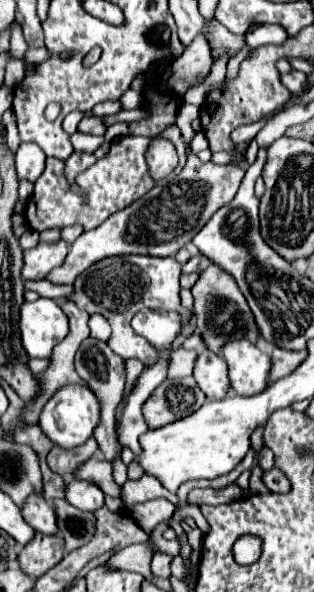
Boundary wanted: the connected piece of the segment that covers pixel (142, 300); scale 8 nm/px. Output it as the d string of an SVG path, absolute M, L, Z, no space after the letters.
M118 255L98 261L96 265L88 267L80 277L74 281L74 291L68 301L76 303L86 313L100 313L108 319L112 333L110 333L110 349L124 359L136 357L144 365L156 359L156 349L140 335L136 335L130 327L132 317L140 311L140 307L150 309L176 309L180 311L180 271L182 265L174 257L150 257L150 255Z

